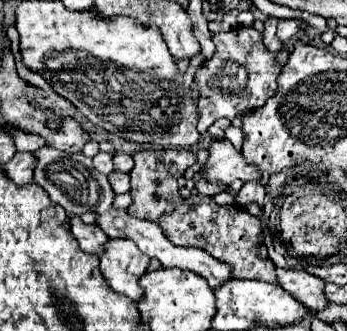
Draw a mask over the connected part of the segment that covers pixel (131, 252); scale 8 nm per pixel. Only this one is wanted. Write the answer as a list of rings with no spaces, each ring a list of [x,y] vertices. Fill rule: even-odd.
[[[113,241],[105,245],[105,253],[101,253],[101,273],[107,283],[121,295],[127,295],[135,303],[143,297],[143,289],[139,287],[139,279],[145,275],[149,267],[149,257],[145,257],[133,241]]]

